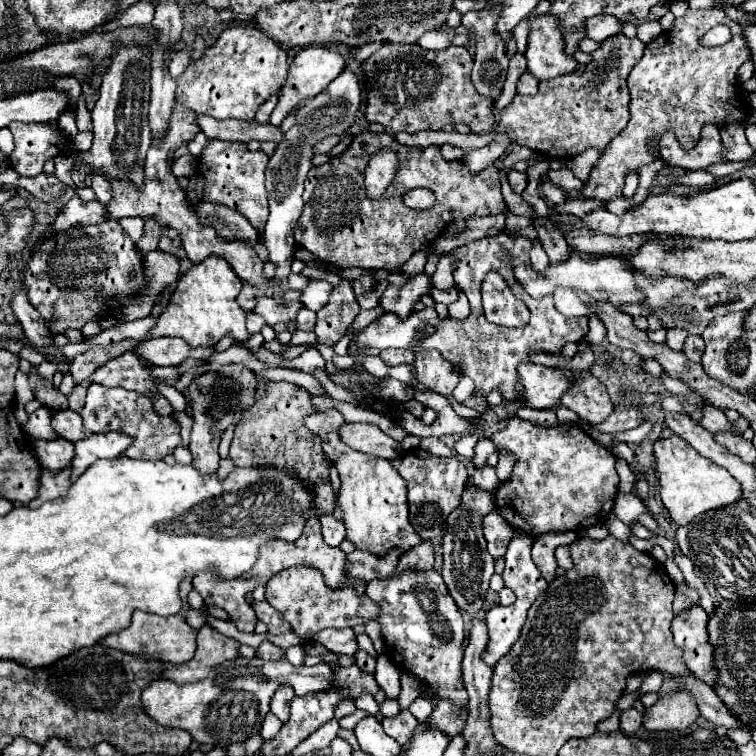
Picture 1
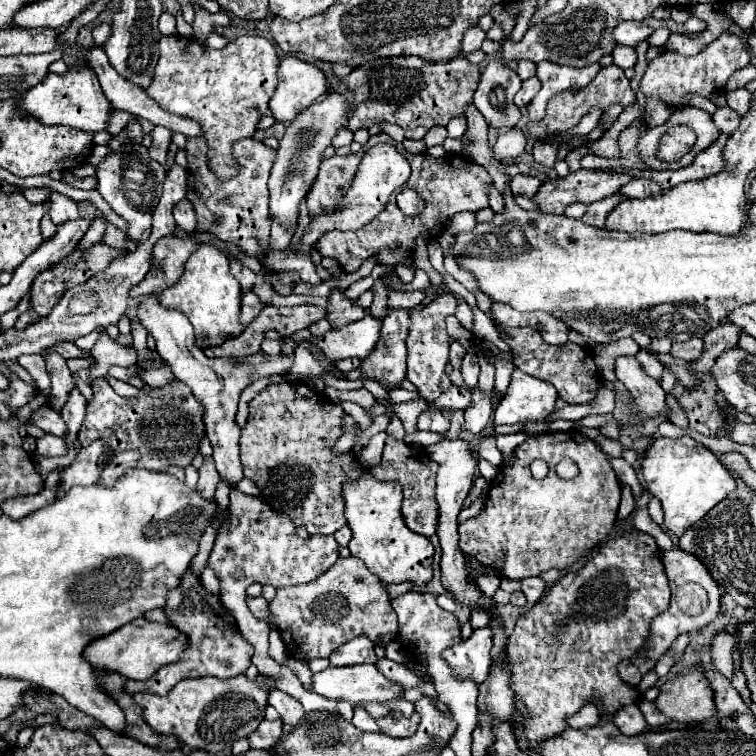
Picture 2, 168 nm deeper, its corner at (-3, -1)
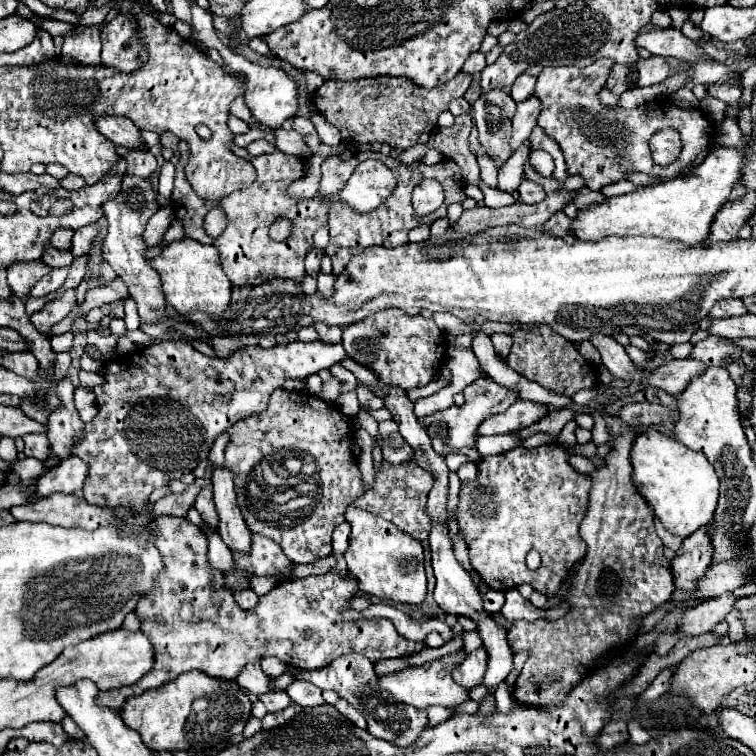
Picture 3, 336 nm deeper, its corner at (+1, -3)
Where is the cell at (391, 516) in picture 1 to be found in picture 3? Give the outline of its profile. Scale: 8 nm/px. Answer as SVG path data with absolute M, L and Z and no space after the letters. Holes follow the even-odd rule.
M348 508L346 520L352 524L350 546L344 552L348 562L350 576L358 578L360 592L384 600L392 600L396 604L420 606L426 598L426 574L424 574L424 556L422 544L410 536L406 536L400 528L384 518L378 518L360 508Z

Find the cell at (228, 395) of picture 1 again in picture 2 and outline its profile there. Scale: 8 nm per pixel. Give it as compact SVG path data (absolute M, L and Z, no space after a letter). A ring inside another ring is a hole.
M206 456L204 462L202 462L202 466L200 466L200 480L198 480L198 486L196 486L198 492L200 492L204 498L212 500L218 480L220 480L220 476L218 476L218 470L216 470L216 466L214 466L212 456Z

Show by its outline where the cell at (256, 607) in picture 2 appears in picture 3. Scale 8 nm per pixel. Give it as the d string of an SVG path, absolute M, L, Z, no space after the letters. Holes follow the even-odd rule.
M250 588L234 592L234 598L236 598L236 602L238 602L244 610L252 610L252 608L258 604L258 596L256 596L254 590L250 590Z

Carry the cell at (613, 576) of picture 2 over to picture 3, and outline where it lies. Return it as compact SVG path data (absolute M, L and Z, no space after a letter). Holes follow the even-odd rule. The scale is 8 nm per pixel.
M622 430L614 440L612 450L604 458L604 466L596 466L596 470L588 474L592 480L590 502L586 508L586 516L580 522L580 538L588 544L588 556L582 560L582 566L572 578L570 594L562 600L568 602L572 610L556 622L514 622L508 630L508 642L512 650L530 652L514 688L514 698L522 704L544 706L564 702L572 686L576 686L590 670L594 670L598 660L608 656L610 650L630 644L630 640L636 638L638 620L664 604L674 592L674 574L670 572L670 560L664 556L664 544L656 534L654 514L630 480L630 448L634 436L636 430Z

